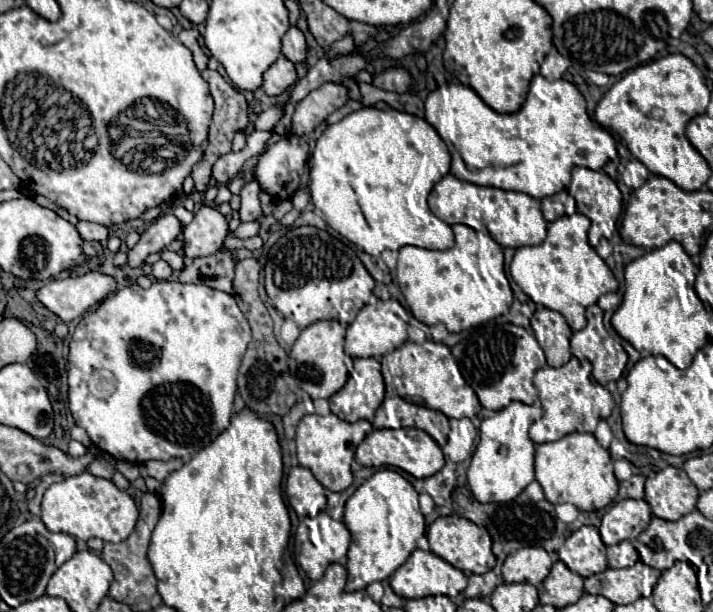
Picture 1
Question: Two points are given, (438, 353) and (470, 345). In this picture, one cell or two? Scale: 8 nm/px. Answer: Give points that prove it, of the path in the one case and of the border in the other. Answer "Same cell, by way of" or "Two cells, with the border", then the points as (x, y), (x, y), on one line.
Two cells, with the border (451, 348), (451, 352), (453, 352), (453, 356), (455, 356), (463, 376)

